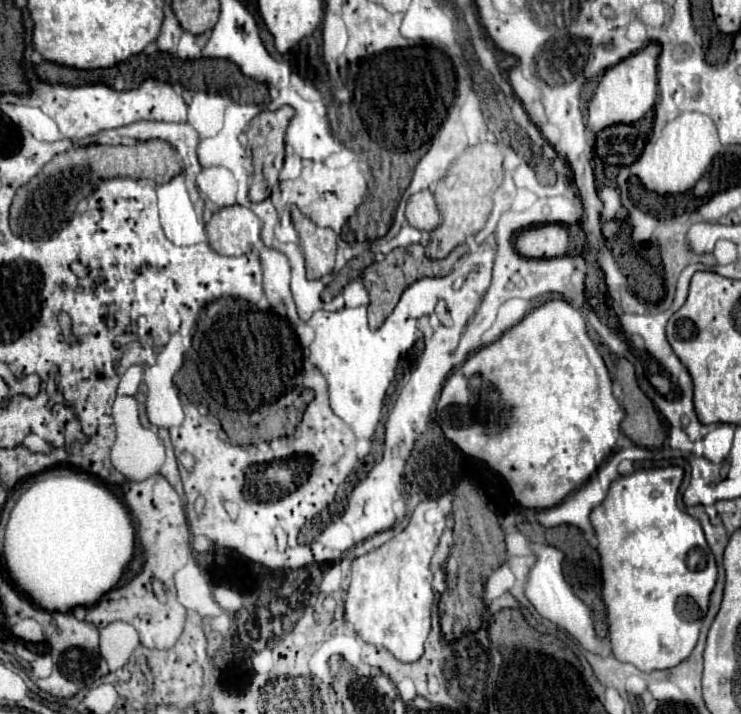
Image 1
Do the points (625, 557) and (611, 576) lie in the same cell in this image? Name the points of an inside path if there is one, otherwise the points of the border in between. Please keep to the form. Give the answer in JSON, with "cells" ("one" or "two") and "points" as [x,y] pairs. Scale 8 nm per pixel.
{"cells":"one","points":[[608,566]]}

